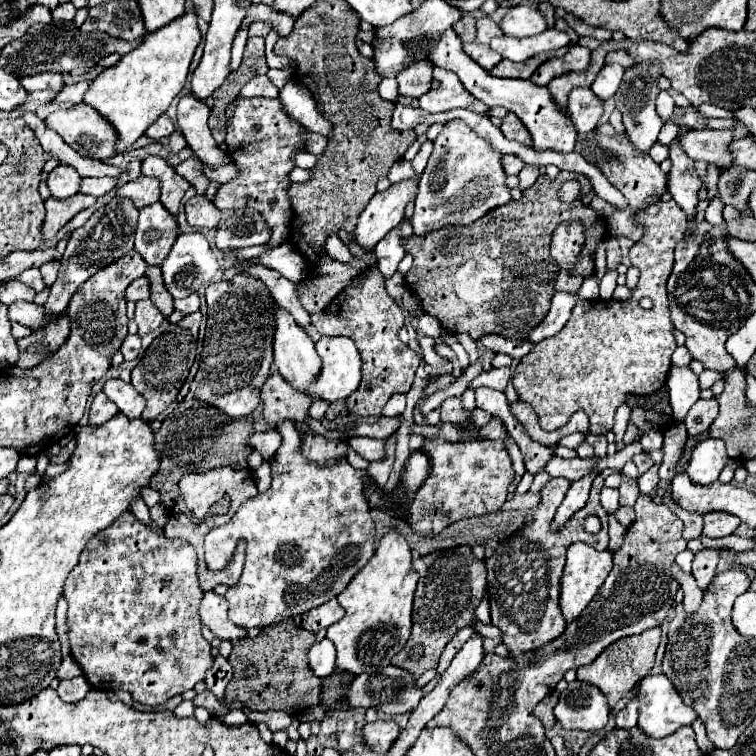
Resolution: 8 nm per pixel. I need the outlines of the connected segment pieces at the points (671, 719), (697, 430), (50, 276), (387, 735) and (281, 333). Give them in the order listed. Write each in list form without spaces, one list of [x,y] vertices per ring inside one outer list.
[[[648,674],[640,680],[638,712],[638,728],[650,738],[664,738],[680,726],[690,726],[698,718],[696,712],[682,702],[664,674]]]
[[[714,398],[698,400],[683,420],[688,436],[698,436],[698,434],[706,432],[710,428],[710,424],[716,420],[716,416],[718,416],[718,402]]]
[[[54,260],[54,262],[46,262],[44,266],[40,266],[40,272],[42,272],[42,278],[46,280],[48,286],[52,286],[56,282],[56,276],[58,276],[58,270],[60,270],[60,264]]]
[[[376,720],[372,724],[366,724],[362,728],[362,736],[366,740],[366,746],[372,748],[378,754],[386,754],[390,750],[390,746],[394,744],[394,740],[398,738],[400,728],[394,720]]]
[[[276,308],[274,364],[278,372],[302,394],[308,392],[308,386],[318,378],[322,368],[322,360],[316,354],[312,338],[298,328],[296,320],[284,308]]]

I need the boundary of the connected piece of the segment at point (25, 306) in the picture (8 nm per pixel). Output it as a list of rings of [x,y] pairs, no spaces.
[[[14,302],[8,306],[8,320],[36,330],[54,318],[42,314],[42,306],[36,306],[34,302]]]

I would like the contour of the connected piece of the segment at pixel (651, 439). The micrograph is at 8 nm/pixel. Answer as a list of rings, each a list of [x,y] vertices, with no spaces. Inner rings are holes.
[[[649,431],[640,438],[643,450],[647,453],[656,449],[661,449],[663,441],[664,435],[660,431]]]

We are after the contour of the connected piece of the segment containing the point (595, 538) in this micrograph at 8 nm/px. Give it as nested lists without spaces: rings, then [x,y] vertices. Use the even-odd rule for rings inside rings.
[[[602,474],[594,478],[592,492],[588,498],[588,504],[582,508],[582,512],[576,512],[562,528],[562,532],[550,532],[550,524],[554,518],[556,508],[560,506],[566,490],[568,480],[566,478],[552,478],[542,488],[542,500],[540,506],[530,512],[530,520],[522,532],[516,532],[514,536],[506,538],[502,546],[496,548],[494,556],[486,558],[488,568],[488,590],[490,590],[490,612],[492,612],[492,624],[502,630],[502,642],[508,648],[510,656],[518,656],[530,650],[536,650],[552,640],[556,640],[566,630],[566,620],[560,612],[558,598],[560,598],[560,576],[564,568],[566,550],[574,542],[586,542],[596,550],[608,548],[608,512],[600,504],[600,490],[604,486]],[[588,516],[598,516],[602,522],[602,530],[598,534],[588,534],[584,530],[584,520]]]

